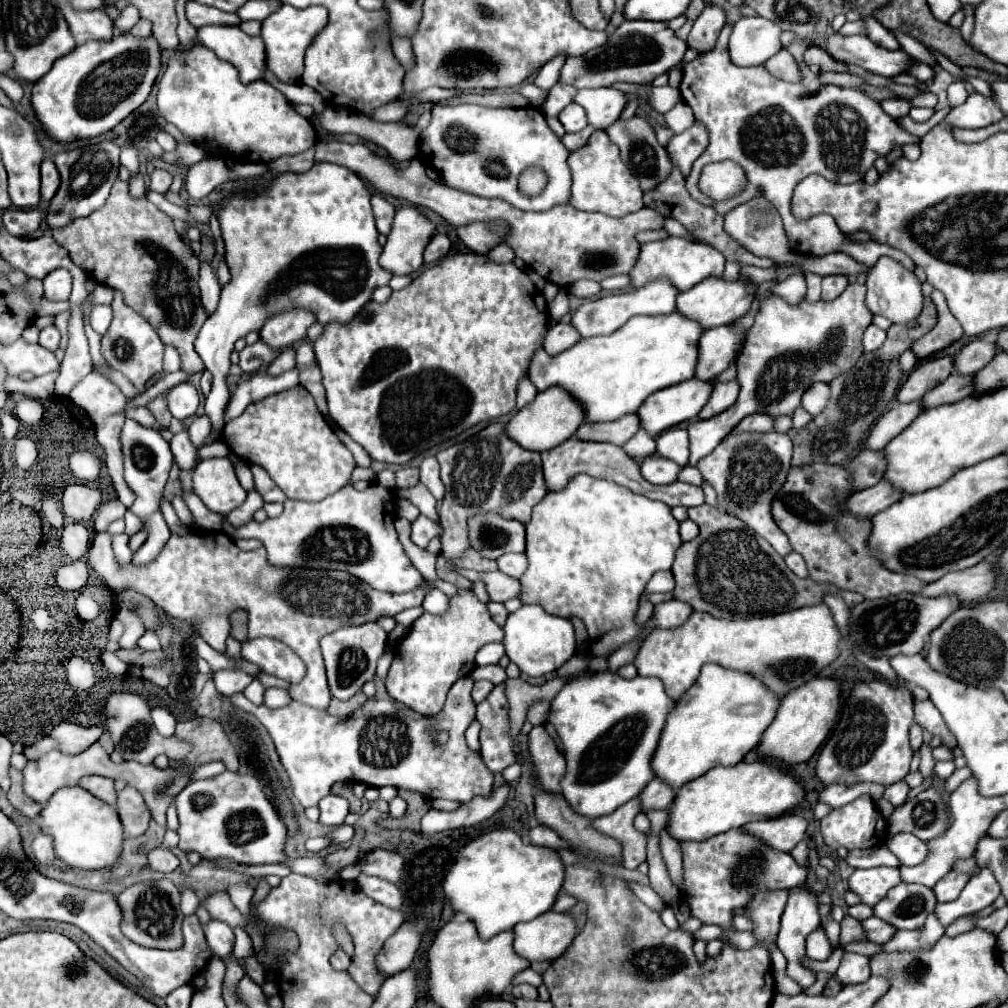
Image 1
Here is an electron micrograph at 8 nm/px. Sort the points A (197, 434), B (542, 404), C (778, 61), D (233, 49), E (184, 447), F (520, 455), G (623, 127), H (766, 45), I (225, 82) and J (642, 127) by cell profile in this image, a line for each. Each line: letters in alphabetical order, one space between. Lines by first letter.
A
B
C
D
E
F
G J
H
I

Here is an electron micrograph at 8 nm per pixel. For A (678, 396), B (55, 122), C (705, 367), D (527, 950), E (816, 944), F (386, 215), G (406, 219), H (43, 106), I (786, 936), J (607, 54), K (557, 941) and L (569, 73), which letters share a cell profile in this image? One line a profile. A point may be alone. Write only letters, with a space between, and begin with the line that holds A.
A
B H
C
D K
E
F
G
I
J L

